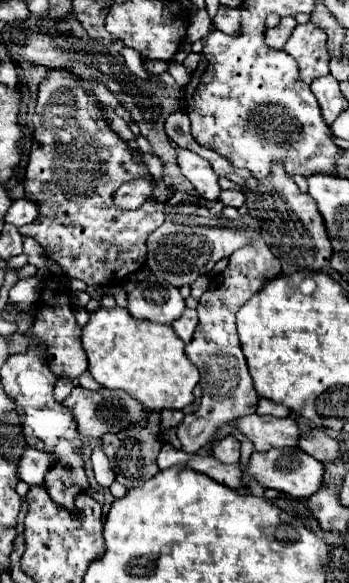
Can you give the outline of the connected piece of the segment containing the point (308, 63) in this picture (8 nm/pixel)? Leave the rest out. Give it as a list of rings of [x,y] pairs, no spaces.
[[[312,22],[298,24],[282,50],[298,62],[298,70],[302,74],[304,84],[310,84],[312,80],[330,74],[326,34]]]

